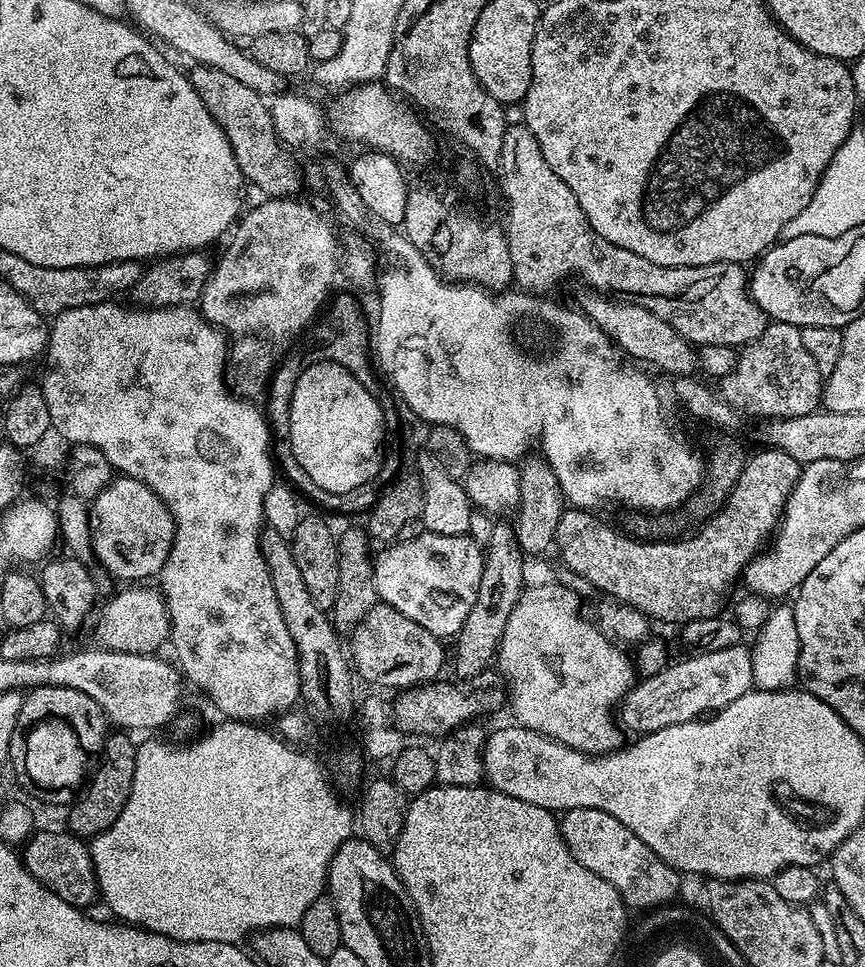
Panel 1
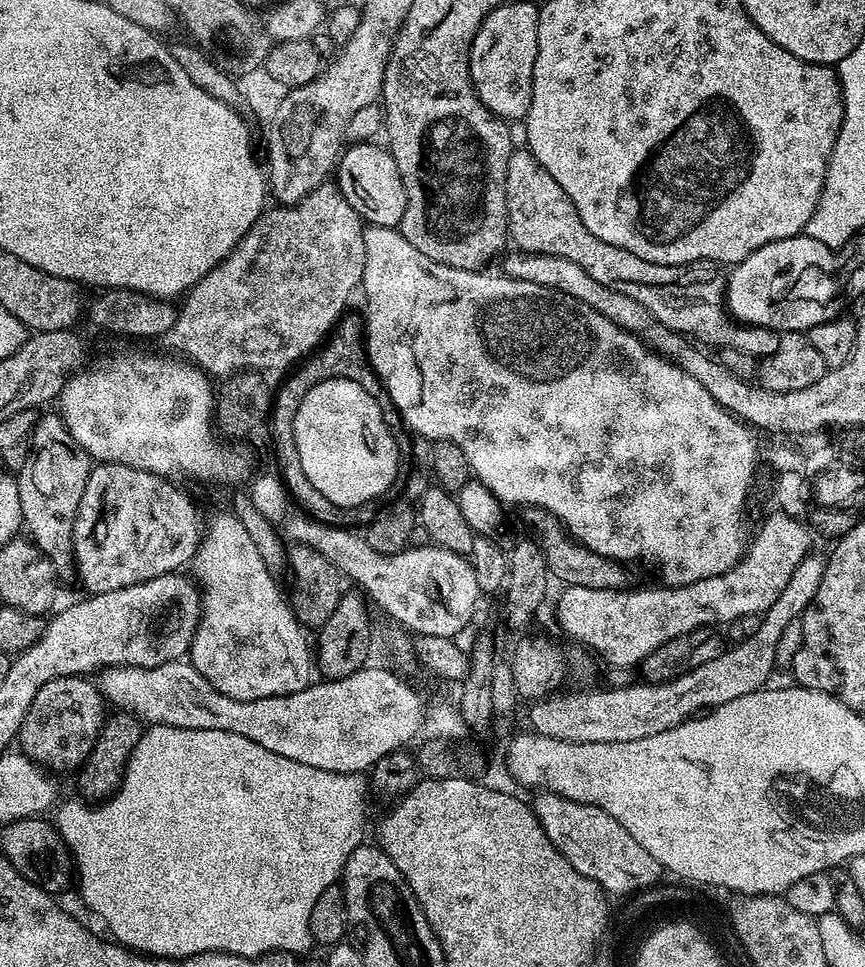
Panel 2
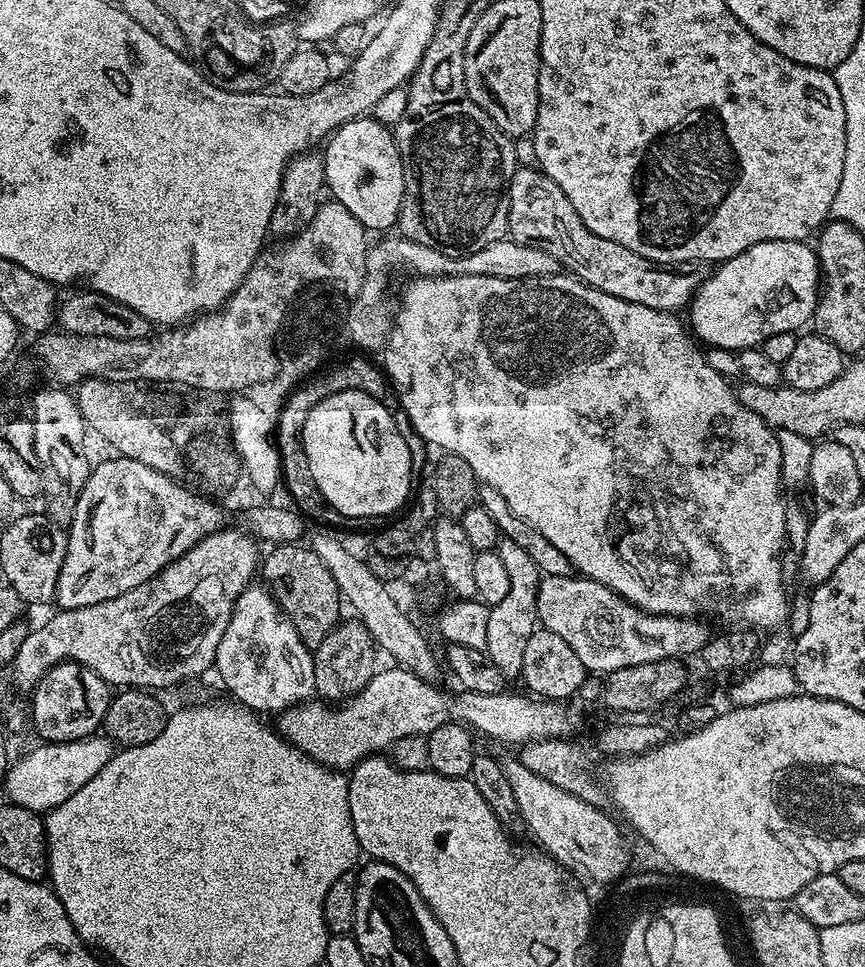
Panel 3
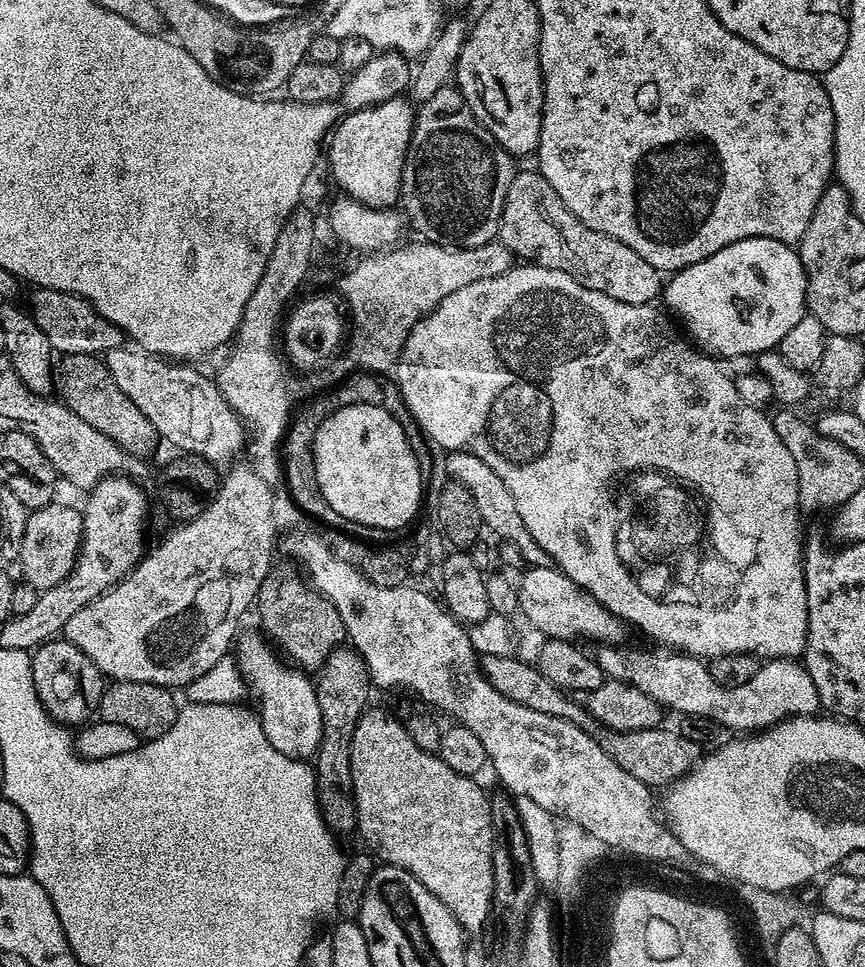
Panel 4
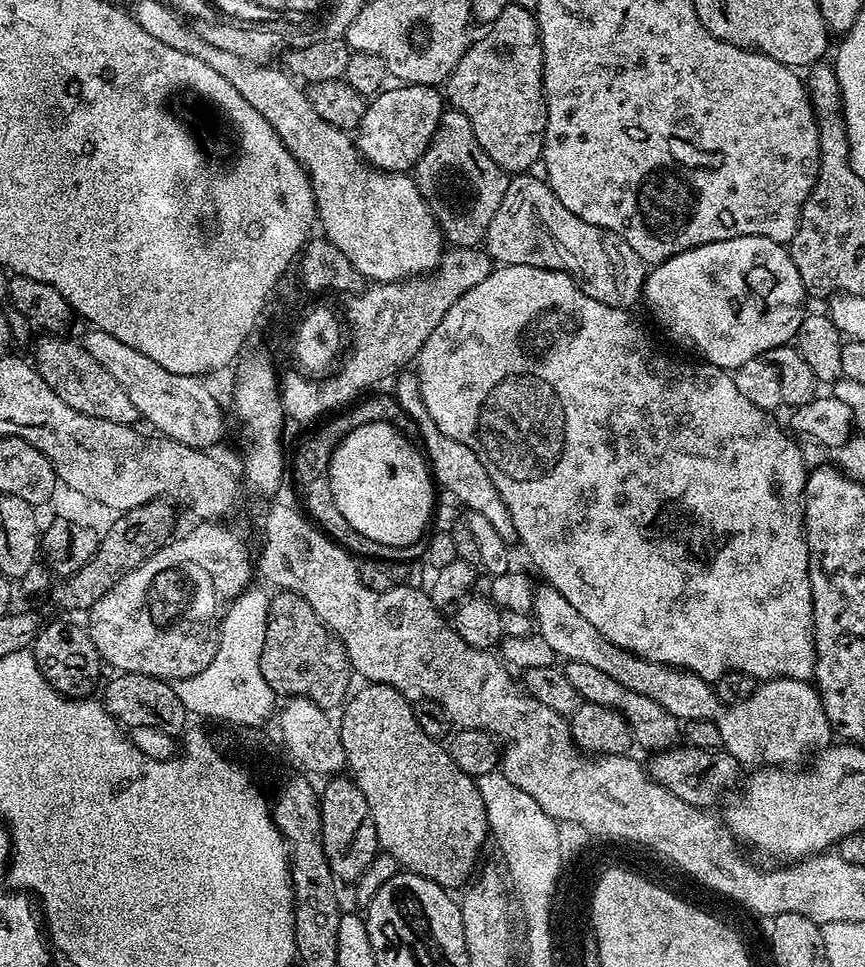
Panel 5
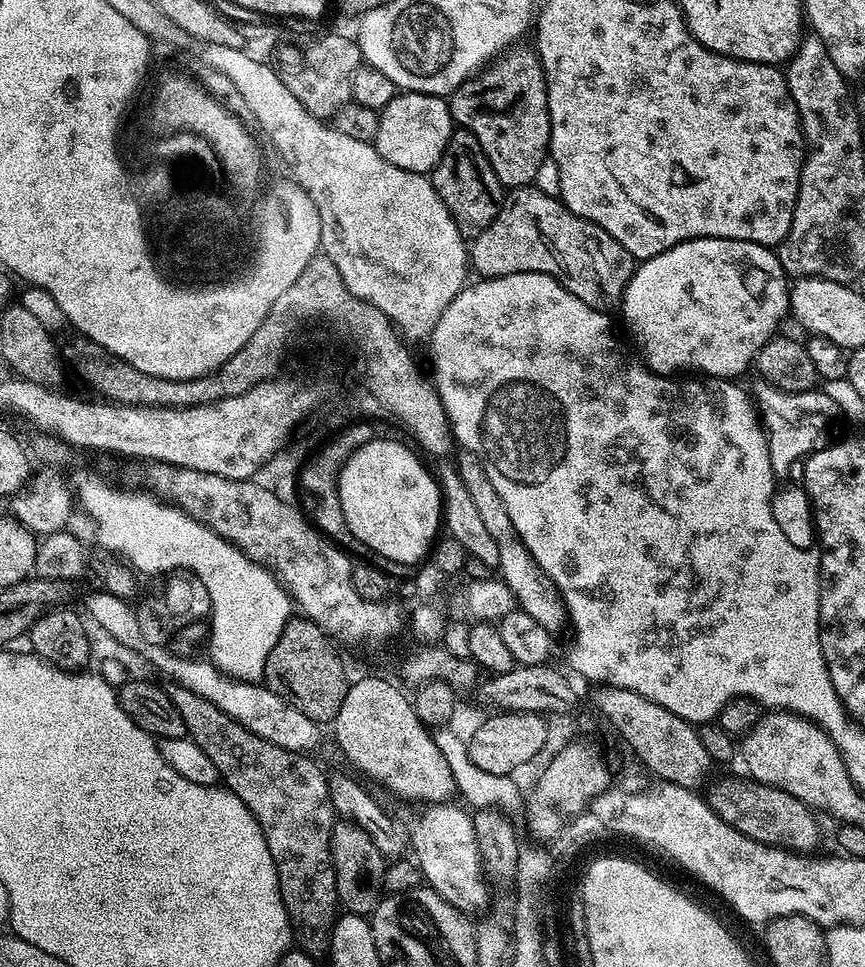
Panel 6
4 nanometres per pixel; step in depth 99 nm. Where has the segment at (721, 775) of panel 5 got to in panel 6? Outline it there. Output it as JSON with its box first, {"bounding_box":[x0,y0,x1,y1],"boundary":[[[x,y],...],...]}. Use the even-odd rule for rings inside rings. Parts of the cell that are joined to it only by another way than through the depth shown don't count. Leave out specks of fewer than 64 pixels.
{"bounding_box":[706,774,817,854],"boundary":[[[744,774],[739,775],[724,776],[709,786],[706,799],[710,810],[714,810],[714,814],[718,814],[722,822],[734,826],[736,832],[746,834],[758,842],[801,854],[815,853],[817,813],[798,798],[794,798],[794,794],[778,790],[778,786],[763,784]]]}

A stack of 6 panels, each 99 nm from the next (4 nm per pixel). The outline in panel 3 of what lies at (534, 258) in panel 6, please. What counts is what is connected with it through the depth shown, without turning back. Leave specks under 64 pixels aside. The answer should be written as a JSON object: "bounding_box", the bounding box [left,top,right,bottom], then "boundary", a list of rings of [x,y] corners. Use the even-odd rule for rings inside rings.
{"bounding_box":[508,167,706,314],"boundary":[[[517,167],[514,178],[508,187],[508,231],[511,239],[546,250],[546,254],[554,254],[561,269],[567,270],[589,288],[596,288],[599,292],[606,294],[614,294],[614,298],[622,298],[629,300],[632,304],[650,306],[654,310],[673,314],[689,307],[693,294],[706,275],[705,269],[700,269],[703,267],[659,264],[650,258],[642,258],[642,254],[634,254],[634,250],[626,250],[626,246],[622,246],[610,238],[598,238],[598,234],[590,231],[586,222],[582,222],[582,218],[578,218],[578,210],[574,210],[574,206],[570,206],[570,198],[566,198],[566,194],[562,194],[562,190],[558,190],[556,183],[545,172],[540,171],[539,167],[531,167]]]}

